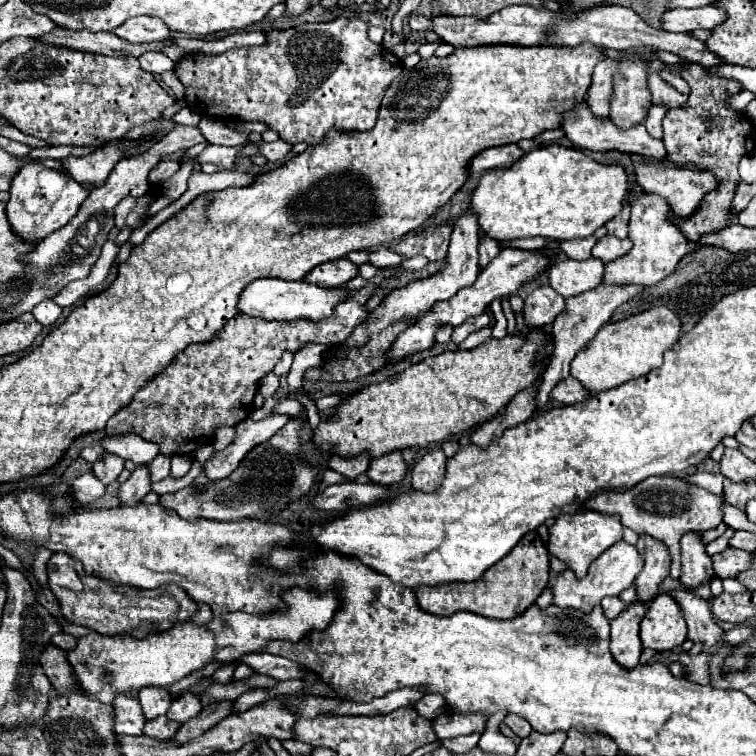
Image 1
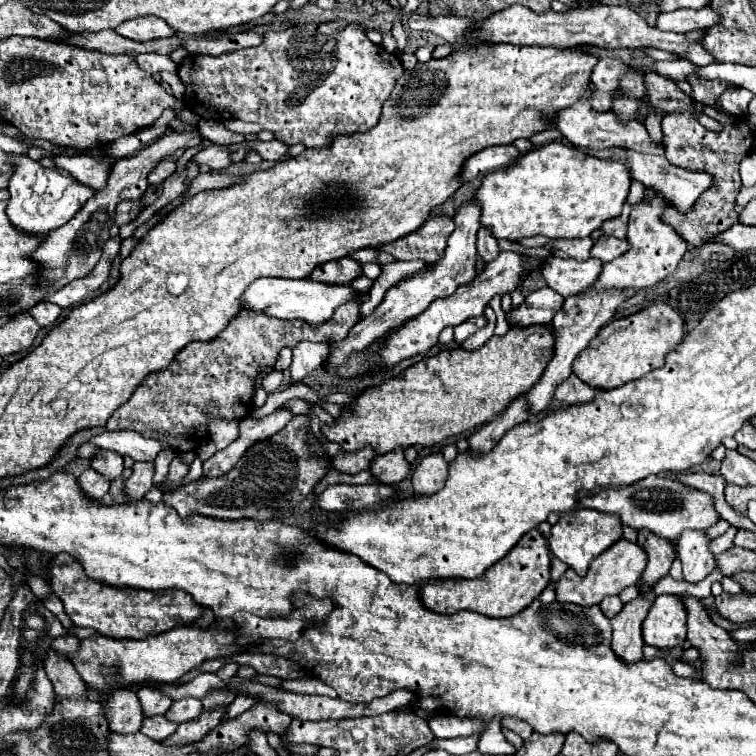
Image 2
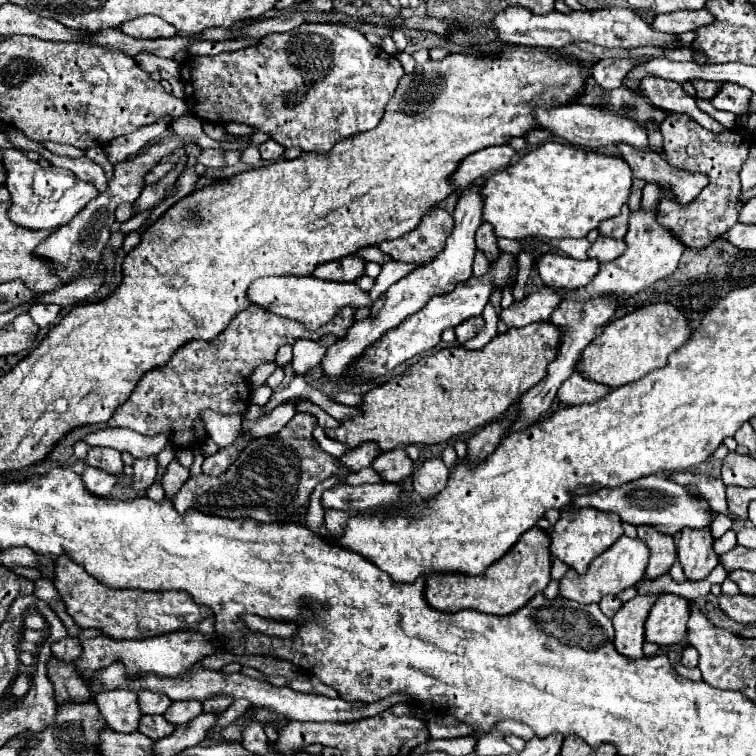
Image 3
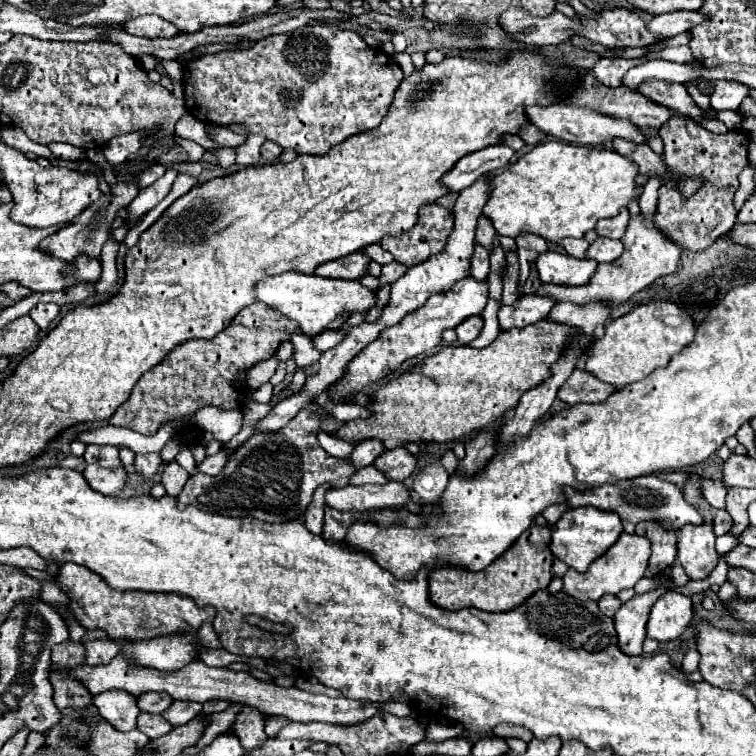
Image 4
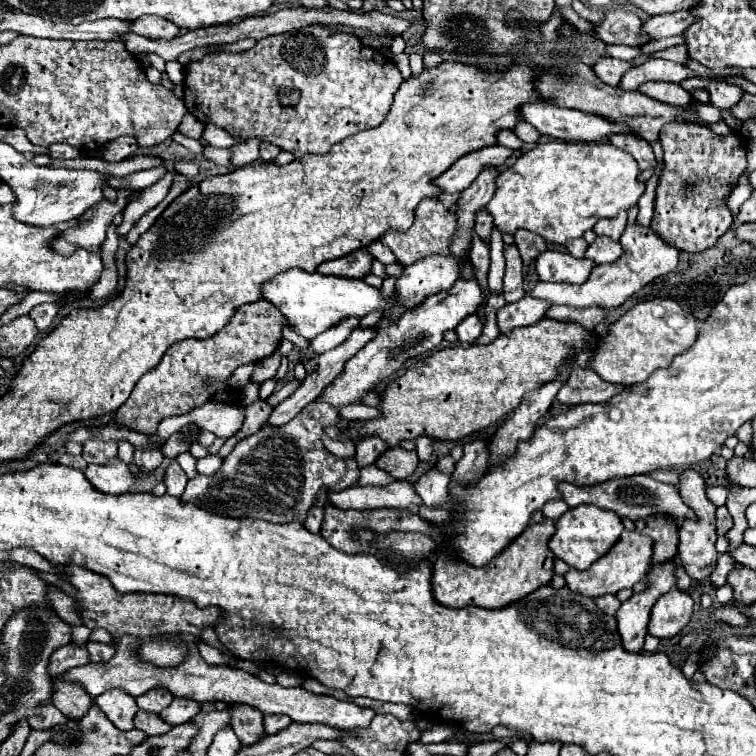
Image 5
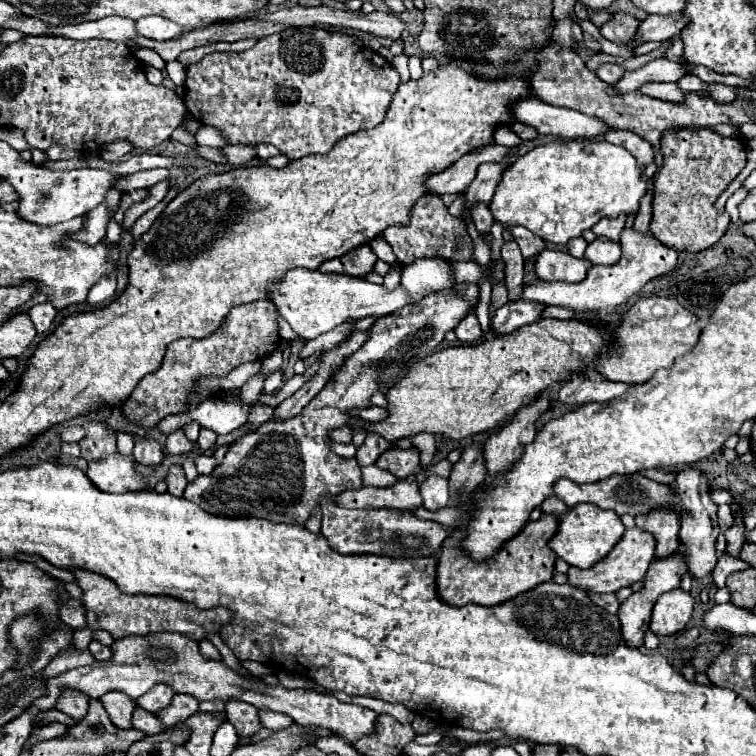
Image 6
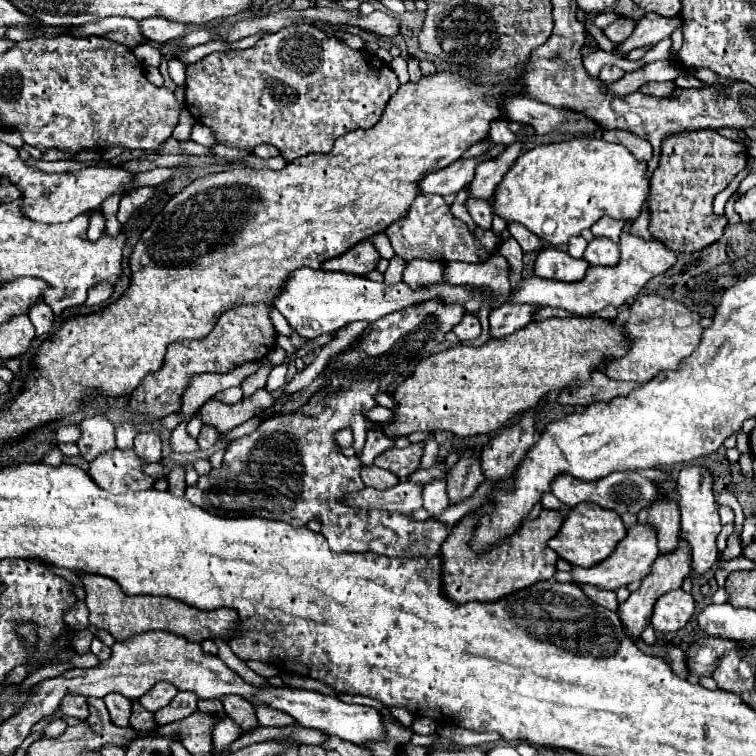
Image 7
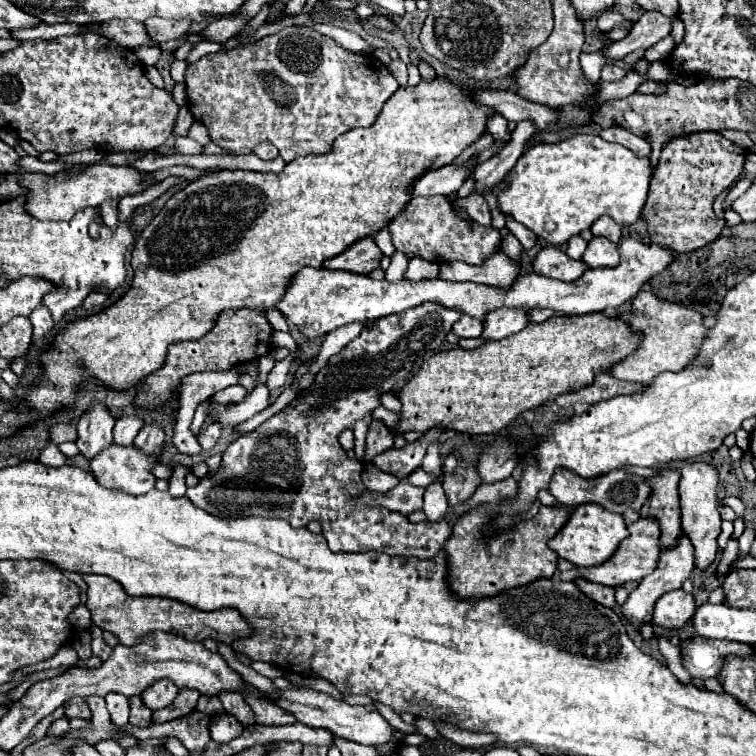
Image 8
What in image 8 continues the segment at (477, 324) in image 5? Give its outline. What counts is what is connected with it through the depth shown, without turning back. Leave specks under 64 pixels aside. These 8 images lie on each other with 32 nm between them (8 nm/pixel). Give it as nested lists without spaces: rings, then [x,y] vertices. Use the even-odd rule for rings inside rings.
[[[462,316],[454,326],[452,326],[452,332],[458,336],[458,338],[478,338],[482,334],[482,322],[480,320],[474,320],[470,316]]]

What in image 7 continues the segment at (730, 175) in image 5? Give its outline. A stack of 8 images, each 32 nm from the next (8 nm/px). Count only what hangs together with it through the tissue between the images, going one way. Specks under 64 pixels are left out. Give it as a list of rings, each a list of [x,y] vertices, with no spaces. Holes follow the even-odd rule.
[[[716,130],[702,132],[682,132],[682,136],[666,136],[660,150],[660,164],[650,178],[650,234],[654,240],[662,242],[674,252],[698,252],[708,244],[714,244],[722,238],[722,232],[728,224],[726,216],[716,216],[712,202],[718,192],[722,192],[734,176],[746,166],[746,146],[734,140],[720,136]]]

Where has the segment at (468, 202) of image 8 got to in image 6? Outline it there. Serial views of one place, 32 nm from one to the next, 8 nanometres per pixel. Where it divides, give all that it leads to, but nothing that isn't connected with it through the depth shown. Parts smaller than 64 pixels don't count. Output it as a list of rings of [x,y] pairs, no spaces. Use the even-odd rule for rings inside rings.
[[[478,204],[476,208],[472,208],[472,220],[474,220],[476,230],[480,234],[488,234],[490,228],[492,228],[492,222],[494,222],[494,218],[490,216],[486,204]]]

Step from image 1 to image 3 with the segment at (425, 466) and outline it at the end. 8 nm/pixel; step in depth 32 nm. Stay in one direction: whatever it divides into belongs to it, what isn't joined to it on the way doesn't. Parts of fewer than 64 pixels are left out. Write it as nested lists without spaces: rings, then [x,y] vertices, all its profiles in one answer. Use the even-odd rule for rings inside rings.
[[[428,458],[424,460],[424,464],[414,472],[412,482],[414,482],[414,490],[422,496],[422,498],[430,498],[436,496],[438,492],[444,490],[446,480],[448,480],[450,470],[446,468],[446,464],[442,462],[442,458]]]

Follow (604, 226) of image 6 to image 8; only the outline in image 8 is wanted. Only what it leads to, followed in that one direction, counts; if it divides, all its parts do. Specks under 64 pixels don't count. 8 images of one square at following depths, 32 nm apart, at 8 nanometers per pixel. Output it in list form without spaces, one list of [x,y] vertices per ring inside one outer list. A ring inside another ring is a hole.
[[[600,216],[600,218],[592,224],[590,230],[592,230],[594,236],[604,236],[604,238],[608,238],[608,240],[612,240],[612,242],[618,242],[620,236],[622,236],[622,224],[610,220],[608,216]]]

